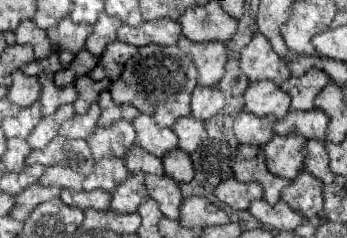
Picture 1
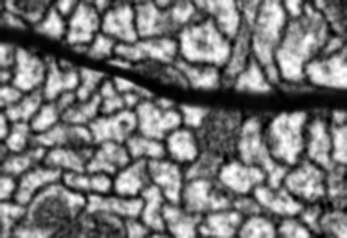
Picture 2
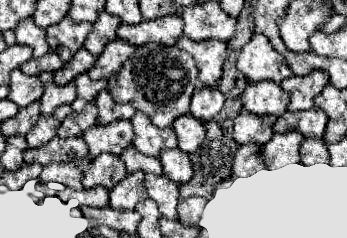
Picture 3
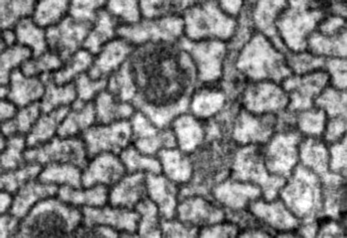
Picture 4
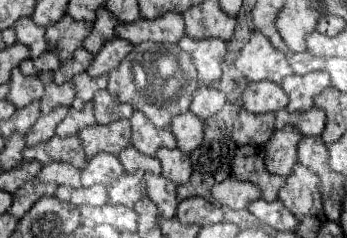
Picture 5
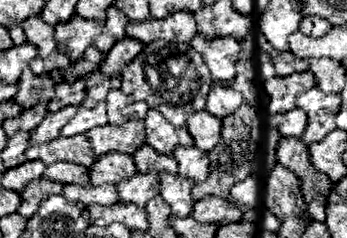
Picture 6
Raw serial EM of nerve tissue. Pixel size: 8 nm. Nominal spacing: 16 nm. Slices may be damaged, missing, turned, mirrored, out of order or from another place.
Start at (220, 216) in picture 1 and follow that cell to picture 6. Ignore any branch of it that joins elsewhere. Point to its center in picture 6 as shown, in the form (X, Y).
(214, 209)

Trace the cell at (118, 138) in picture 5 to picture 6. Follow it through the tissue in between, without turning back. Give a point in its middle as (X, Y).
(126, 138)

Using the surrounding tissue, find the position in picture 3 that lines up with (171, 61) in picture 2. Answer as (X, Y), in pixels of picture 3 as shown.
(175, 42)

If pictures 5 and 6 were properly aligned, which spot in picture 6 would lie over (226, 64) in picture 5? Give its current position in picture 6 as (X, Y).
(241, 63)

